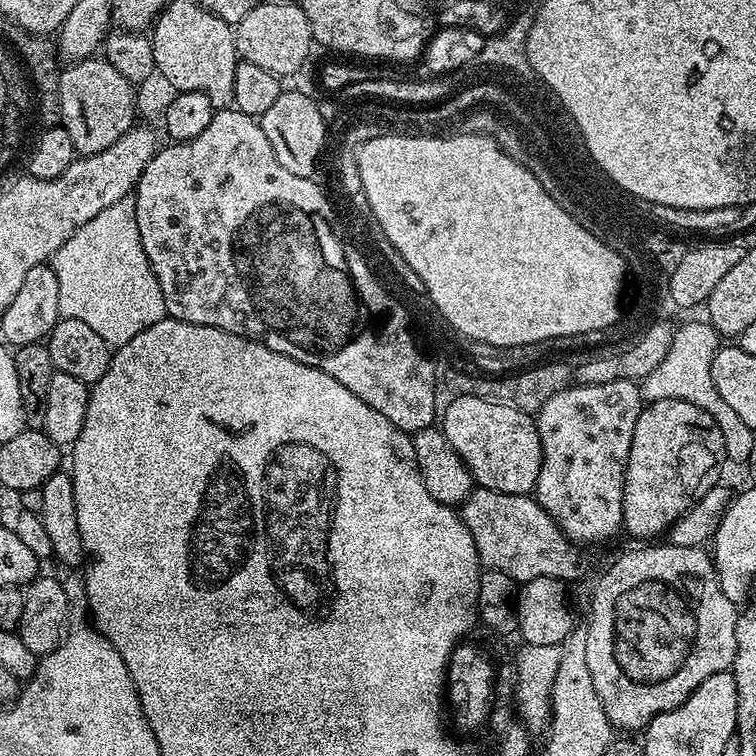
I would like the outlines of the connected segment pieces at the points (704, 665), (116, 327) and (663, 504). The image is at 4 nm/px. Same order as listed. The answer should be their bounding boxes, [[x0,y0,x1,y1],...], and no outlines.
[[586,542,738,734],[50,199,165,349],[622,398,726,537]]

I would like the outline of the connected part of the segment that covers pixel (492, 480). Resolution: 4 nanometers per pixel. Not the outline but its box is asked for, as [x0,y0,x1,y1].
[442,396,542,496]

